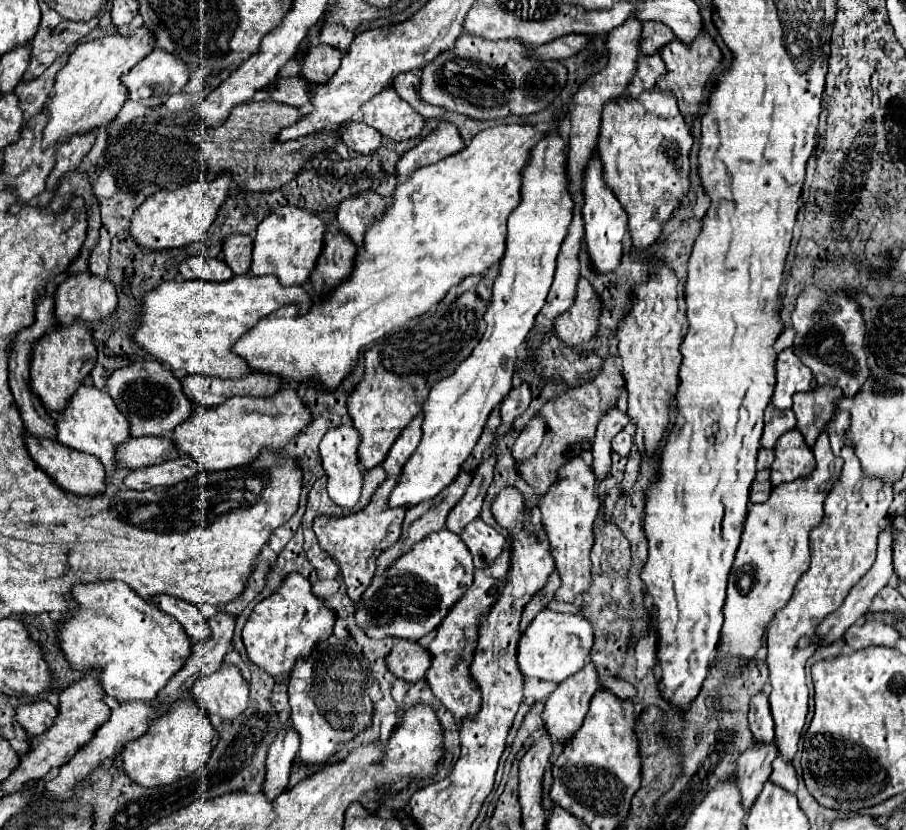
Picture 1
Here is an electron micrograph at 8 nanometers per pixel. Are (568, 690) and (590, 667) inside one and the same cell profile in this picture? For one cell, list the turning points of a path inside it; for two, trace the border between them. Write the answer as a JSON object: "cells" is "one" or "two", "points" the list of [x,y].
{"cells":"one","points":[[576,688]]}

